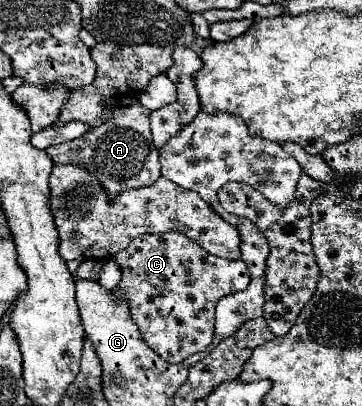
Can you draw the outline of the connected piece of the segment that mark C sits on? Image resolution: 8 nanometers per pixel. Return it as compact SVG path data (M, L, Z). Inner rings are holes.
M178 230L166 232L164 236L140 236L114 258L122 266L122 280L116 286L116 294L130 300L130 314L136 320L144 340L148 340L148 346L166 362L184 362L190 354L204 352L214 336L216 302L228 294L244 290L250 284L250 274L242 260L216 258Z

